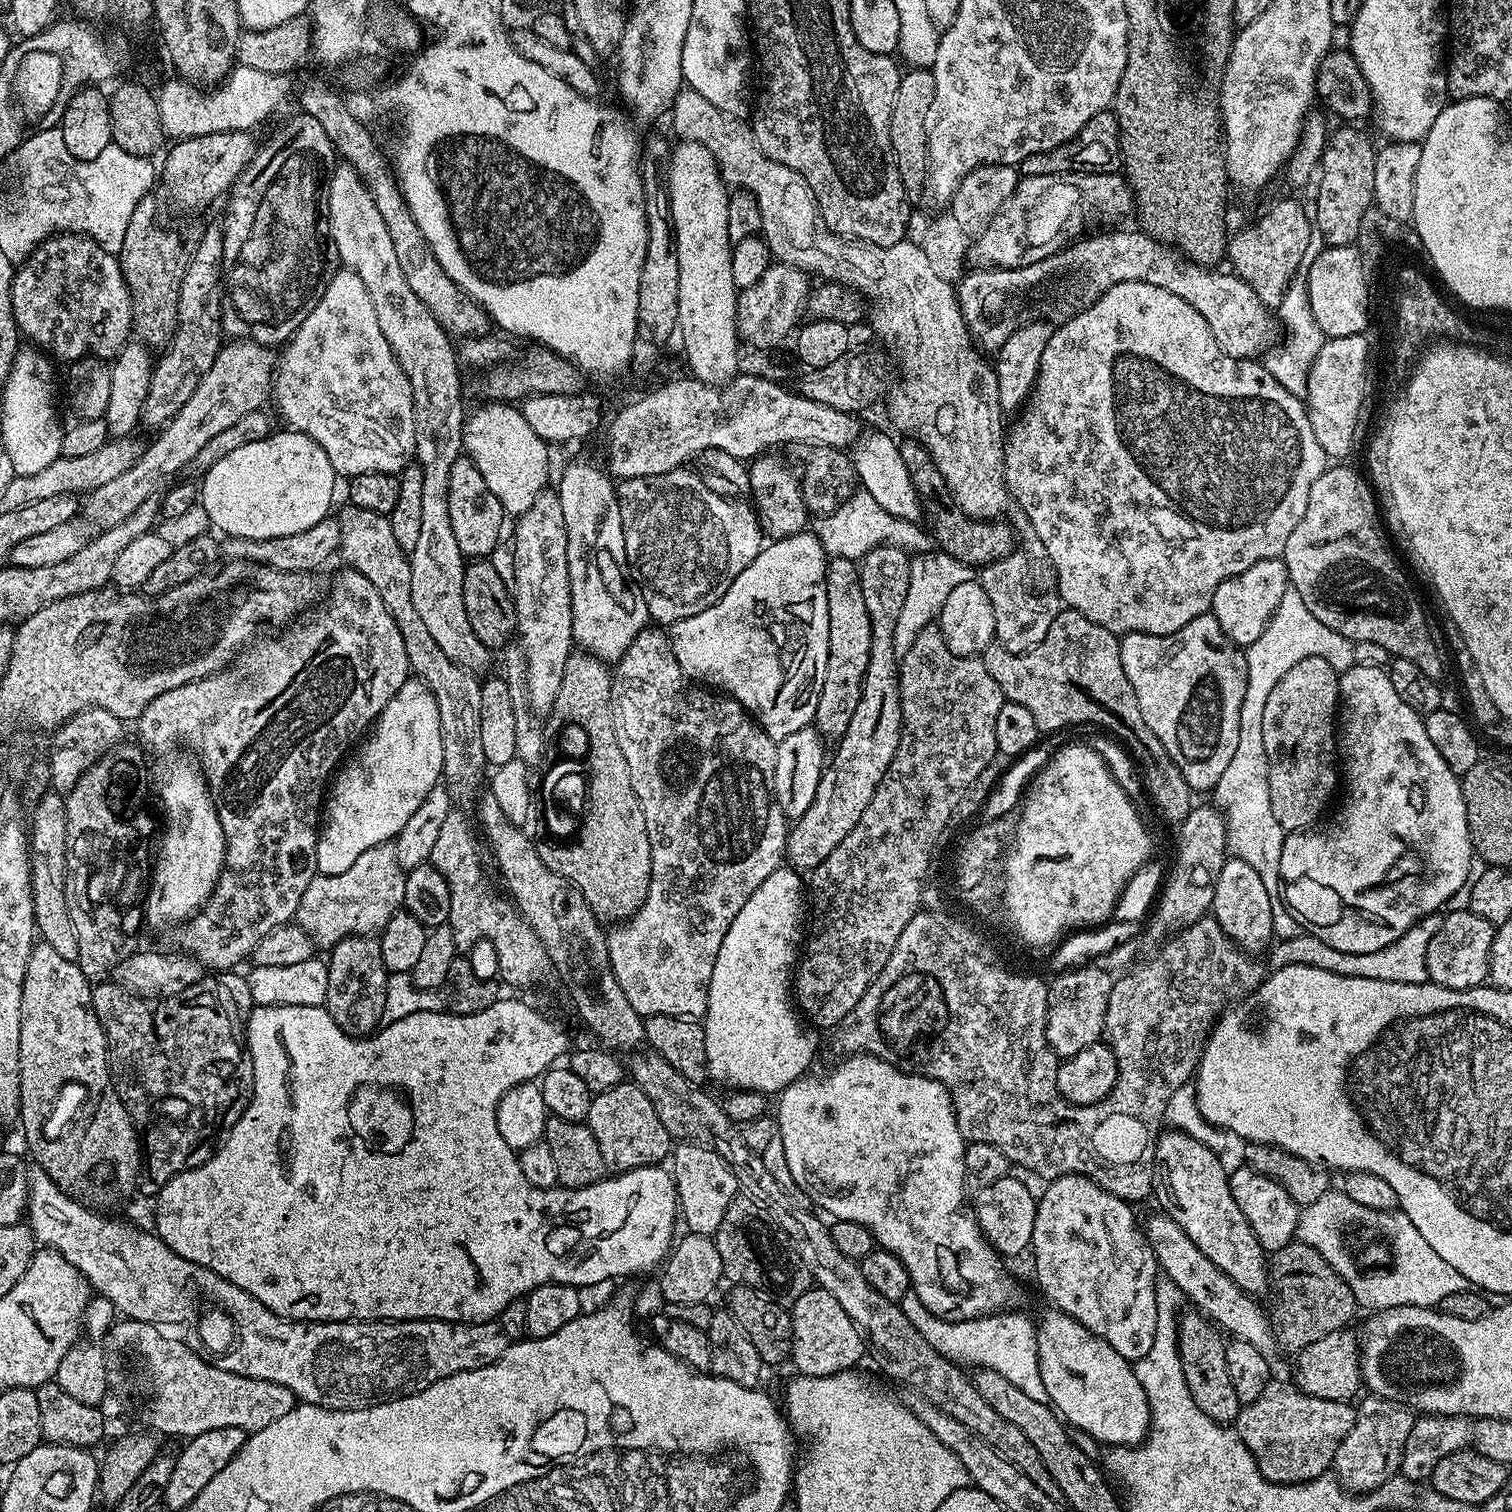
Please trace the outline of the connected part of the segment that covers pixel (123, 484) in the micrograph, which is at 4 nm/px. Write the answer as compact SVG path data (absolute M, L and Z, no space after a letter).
M253 340L225 343L214 358L214 366L206 370L206 378L198 382L198 390L190 394L190 402L186 402L176 417L155 433L156 441L145 447L134 466L130 466L126 474L118 474L118 478L106 482L106 486L98 486L93 492L87 493L85 500L88 501L82 504L83 519L103 530L130 518L130 514L134 514L142 502L153 499L173 479L171 476L175 472L187 469L198 450L202 450L202 446L206 446L214 434L230 430L230 426L246 418L246 414L259 412L267 400L269 403L274 392L277 367L277 353L267 344L255 344Z

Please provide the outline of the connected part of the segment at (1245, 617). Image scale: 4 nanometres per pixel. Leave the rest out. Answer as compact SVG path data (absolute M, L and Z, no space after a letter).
M1283 559L1254 562L1250 570L1242 570L1242 574L1226 578L1226 582L1214 590L1210 614L1233 642L1241 646L1250 645L1258 638L1258 634L1262 634L1262 630L1266 630L1274 610L1278 610L1278 602L1282 602L1282 594L1286 594L1289 586Z

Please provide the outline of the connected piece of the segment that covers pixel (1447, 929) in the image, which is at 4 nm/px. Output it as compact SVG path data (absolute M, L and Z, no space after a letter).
M1467 910L1448 912L1438 934L1430 939L1426 949L1429 981L1450 990L1481 987L1489 979L1490 950L1495 937L1496 928L1486 922L1486 918L1478 918L1478 914Z

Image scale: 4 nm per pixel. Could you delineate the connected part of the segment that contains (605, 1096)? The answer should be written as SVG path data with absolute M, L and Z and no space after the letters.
M631 1082L595 1093L586 1123L598 1142L598 1150L602 1150L605 1169L613 1173L629 1172L651 1164L663 1165L674 1147L674 1138L666 1126L662 1126L658 1110L654 1110L650 1098L646 1098L643 1090Z

